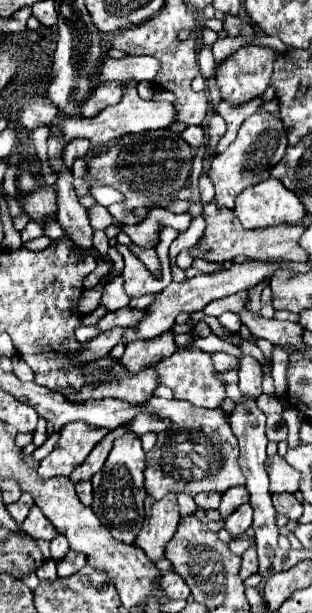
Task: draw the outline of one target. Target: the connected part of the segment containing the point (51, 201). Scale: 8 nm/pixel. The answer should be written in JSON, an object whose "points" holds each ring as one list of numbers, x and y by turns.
{"points":[[51,186,37,188,25,202,25,210,31,220,43,224,43,218,51,212,55,212,55,190]]}

